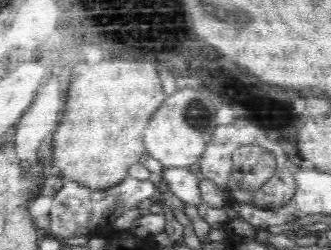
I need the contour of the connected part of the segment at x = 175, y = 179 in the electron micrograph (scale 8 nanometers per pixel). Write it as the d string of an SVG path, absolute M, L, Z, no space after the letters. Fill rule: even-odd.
M164 168L161 179L168 185L170 196L178 197L183 203L195 205L201 211L207 208L200 197L198 183L200 178L188 168Z

